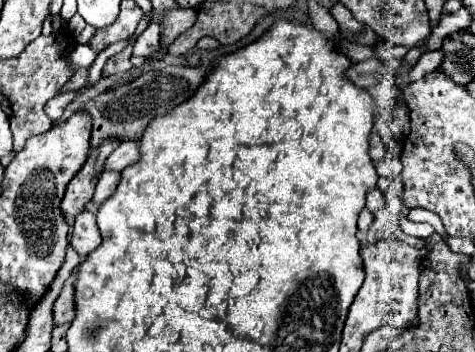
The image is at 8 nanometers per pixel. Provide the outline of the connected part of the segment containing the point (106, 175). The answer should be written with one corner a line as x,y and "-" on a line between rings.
103,171
101,179
97,181
97,187
95,187
95,193
93,193
93,199
91,199
91,207
99,207
101,203
105,203
113,191
117,189
119,185
119,179
121,179
121,173
115,173
115,171

